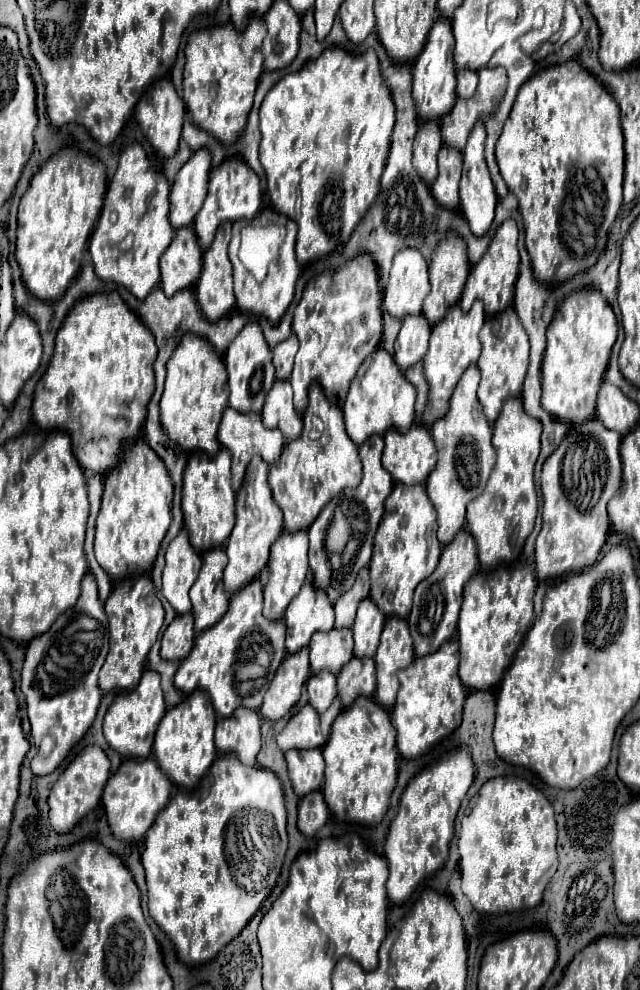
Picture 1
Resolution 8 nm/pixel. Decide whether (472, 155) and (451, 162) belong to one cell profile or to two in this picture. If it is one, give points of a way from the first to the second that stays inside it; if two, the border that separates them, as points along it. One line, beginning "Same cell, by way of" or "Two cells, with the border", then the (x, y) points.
Two cells, with the border (459, 210), (459, 184), (462, 176), (463, 167), (462, 151)

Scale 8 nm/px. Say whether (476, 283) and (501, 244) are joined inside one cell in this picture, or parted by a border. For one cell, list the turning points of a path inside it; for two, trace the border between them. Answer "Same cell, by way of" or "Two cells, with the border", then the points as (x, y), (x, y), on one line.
Same cell, by way of (482, 273), (492, 273), (503, 264), (505, 247)

